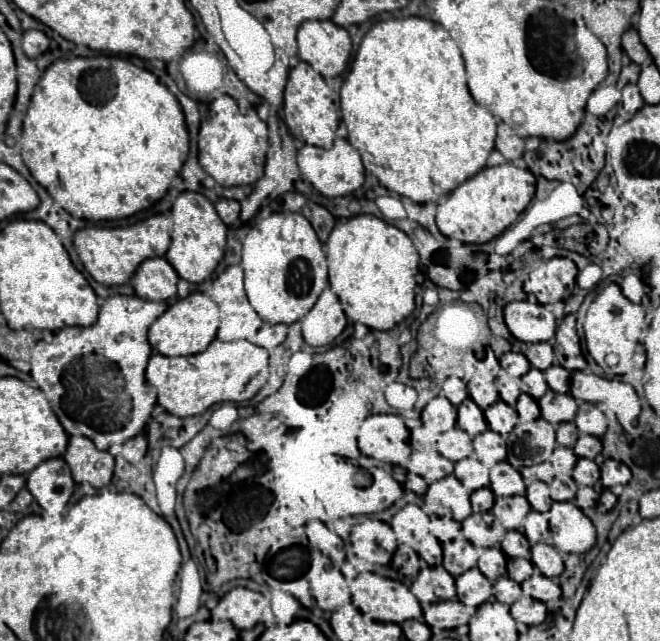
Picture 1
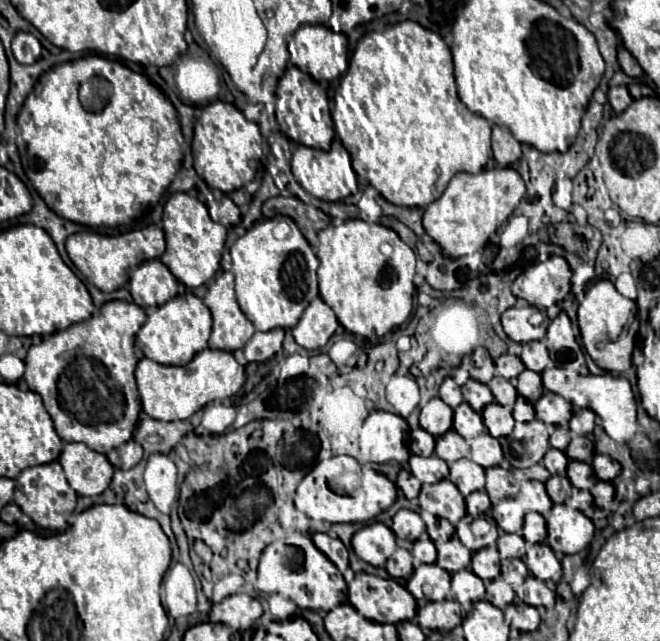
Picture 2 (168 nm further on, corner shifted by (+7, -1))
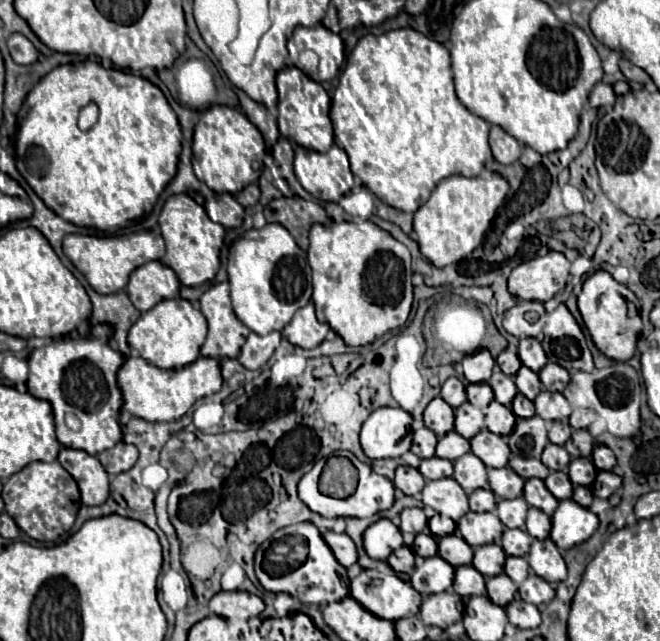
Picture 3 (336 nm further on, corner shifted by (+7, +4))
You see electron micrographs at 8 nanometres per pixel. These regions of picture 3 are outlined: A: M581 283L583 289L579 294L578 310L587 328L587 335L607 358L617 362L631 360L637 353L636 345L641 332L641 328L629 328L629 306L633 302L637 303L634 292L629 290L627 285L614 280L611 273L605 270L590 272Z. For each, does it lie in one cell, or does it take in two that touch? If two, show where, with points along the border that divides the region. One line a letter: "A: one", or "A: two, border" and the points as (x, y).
A: one

